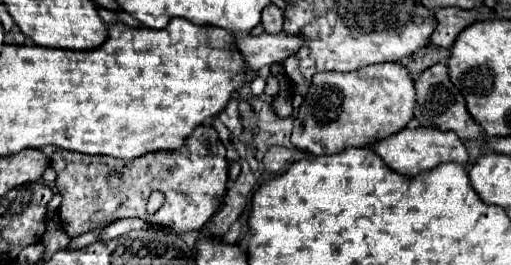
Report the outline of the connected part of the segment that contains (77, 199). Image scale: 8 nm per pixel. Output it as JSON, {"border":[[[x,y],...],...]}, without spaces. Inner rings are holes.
{"border":[[[207,124],[197,126],[179,150],[151,152],[135,160],[117,160],[111,156],[87,156],[55,150],[49,160],[51,168],[57,174],[55,186],[63,196],[63,202],[59,206],[59,220],[69,238],[81,236],[83,232],[95,228],[103,228],[121,218],[141,218],[149,226],[171,230],[175,234],[199,232],[215,214],[227,190],[225,146],[219,142],[215,128]],[[111,172],[117,172],[121,176],[121,186],[109,186]],[[153,190],[165,194],[165,204],[157,214],[147,216],[145,204]]]}

